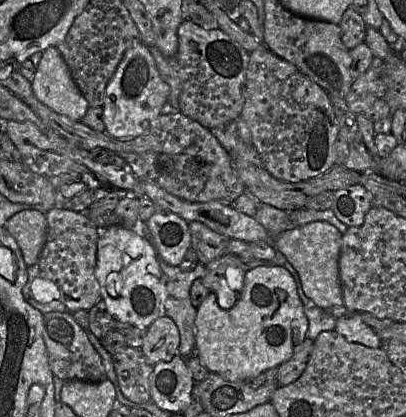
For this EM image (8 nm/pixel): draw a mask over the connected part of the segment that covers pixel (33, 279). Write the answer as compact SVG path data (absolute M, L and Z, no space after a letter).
M36 263L27 268L28 280L22 289L25 300L43 314L68 312L60 301L58 288L41 276L40 266Z

